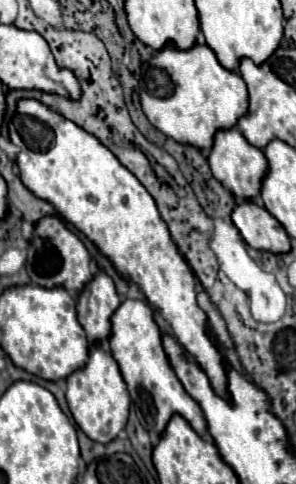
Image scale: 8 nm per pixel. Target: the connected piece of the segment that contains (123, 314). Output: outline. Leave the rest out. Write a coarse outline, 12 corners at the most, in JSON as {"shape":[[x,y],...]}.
{"shape":[[150,303],[114,311],[110,351],[152,441],[206,421],[162,349]]}

